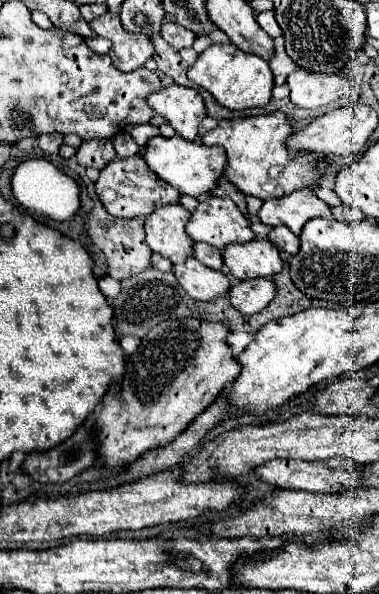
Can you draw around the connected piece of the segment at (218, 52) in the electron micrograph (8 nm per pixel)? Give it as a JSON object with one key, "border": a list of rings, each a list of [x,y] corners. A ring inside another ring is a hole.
{"border":[[[211,44],[203,54],[199,54],[197,62],[189,66],[187,76],[199,88],[207,90],[223,108],[229,108],[229,110],[267,106],[271,100],[273,76],[271,76],[269,64],[259,56],[239,50],[233,44]]]}

